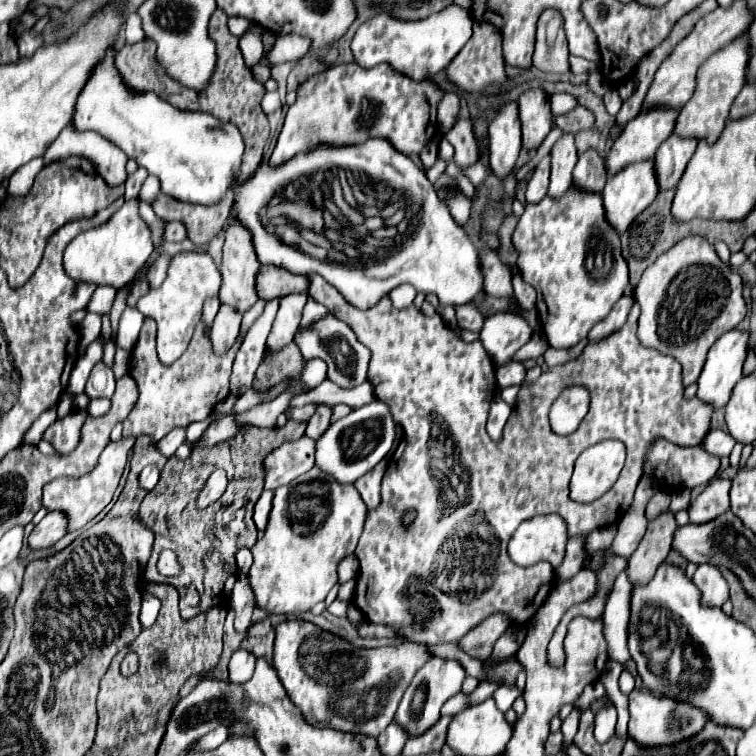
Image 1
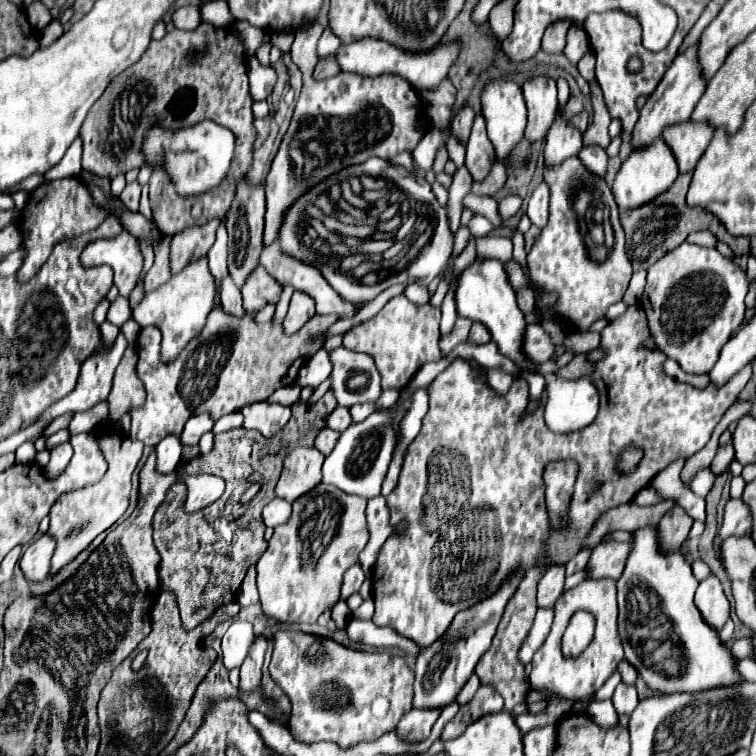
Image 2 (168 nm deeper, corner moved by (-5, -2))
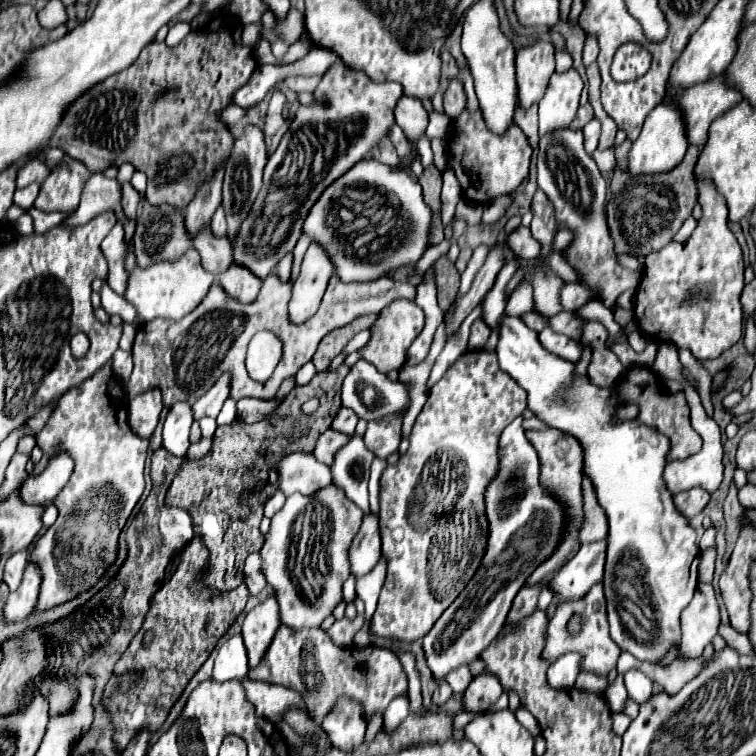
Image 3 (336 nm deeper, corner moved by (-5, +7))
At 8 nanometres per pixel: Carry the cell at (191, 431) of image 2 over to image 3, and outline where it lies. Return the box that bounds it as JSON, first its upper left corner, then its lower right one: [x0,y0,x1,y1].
[192,372,232,420]

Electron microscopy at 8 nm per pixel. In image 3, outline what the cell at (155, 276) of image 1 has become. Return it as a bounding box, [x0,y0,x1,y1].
[184,168,224,236]

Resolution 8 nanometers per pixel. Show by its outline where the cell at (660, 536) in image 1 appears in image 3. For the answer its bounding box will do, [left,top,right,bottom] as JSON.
[674,488,710,518]

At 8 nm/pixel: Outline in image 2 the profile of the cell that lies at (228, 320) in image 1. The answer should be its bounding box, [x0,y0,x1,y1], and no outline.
[220,277,246,317]

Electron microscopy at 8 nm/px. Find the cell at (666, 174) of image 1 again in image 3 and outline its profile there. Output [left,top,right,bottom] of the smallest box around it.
[678,74,742,146]

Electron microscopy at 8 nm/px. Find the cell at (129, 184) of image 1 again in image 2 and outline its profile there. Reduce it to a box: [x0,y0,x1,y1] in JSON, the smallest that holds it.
[120,181,140,211]

